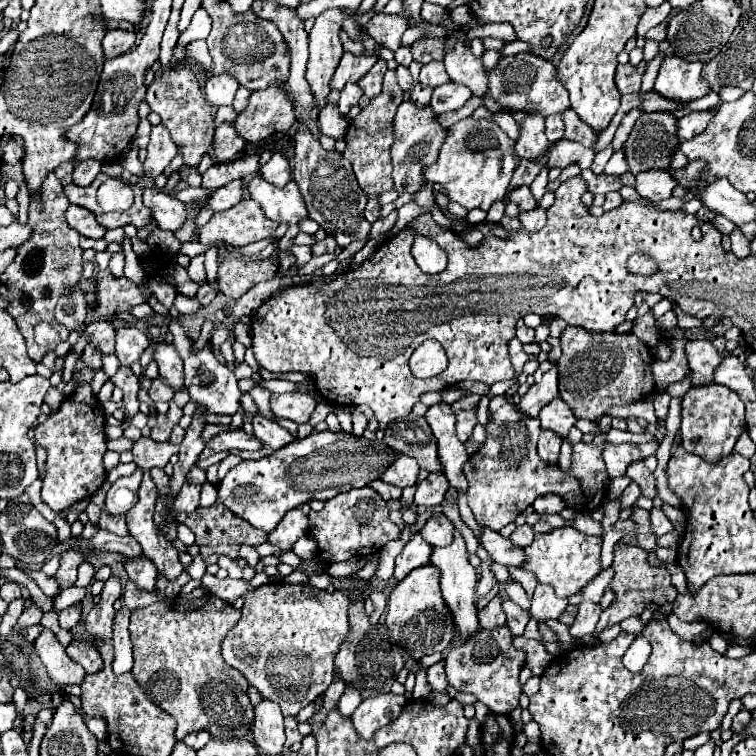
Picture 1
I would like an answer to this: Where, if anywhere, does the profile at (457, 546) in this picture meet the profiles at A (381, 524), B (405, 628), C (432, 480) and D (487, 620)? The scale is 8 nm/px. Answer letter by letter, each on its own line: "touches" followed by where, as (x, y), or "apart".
A: apart
B: touches (441, 597)
C: apart
D: touches (478, 620)

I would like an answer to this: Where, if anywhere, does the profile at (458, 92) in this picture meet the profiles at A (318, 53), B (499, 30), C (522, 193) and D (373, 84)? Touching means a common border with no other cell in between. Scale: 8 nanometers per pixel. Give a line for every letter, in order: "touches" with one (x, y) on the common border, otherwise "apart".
A: apart
B: apart
C: apart
D: apart

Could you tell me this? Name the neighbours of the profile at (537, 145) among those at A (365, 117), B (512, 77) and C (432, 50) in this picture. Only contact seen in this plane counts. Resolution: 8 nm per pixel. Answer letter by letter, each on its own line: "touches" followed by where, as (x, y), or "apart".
A: apart
B: touches (535, 112)
C: apart

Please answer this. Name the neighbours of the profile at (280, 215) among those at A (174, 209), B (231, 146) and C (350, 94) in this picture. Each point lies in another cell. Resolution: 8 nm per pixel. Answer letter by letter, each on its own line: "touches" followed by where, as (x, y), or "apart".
A: apart
B: apart
C: apart

